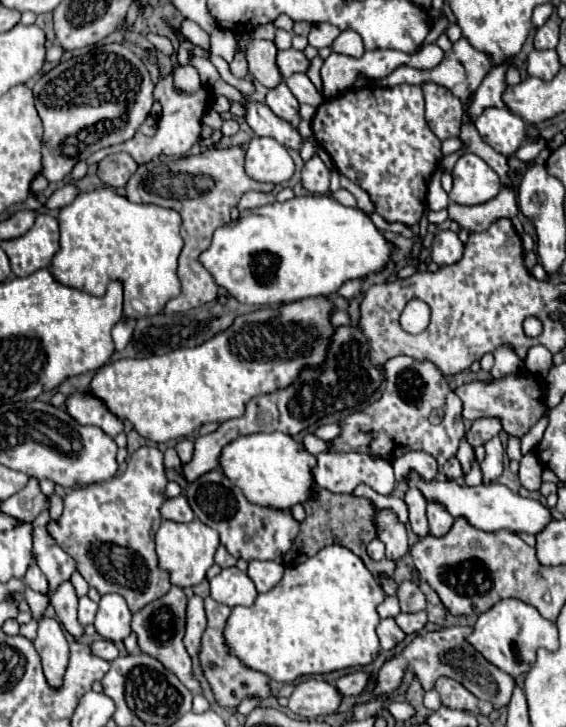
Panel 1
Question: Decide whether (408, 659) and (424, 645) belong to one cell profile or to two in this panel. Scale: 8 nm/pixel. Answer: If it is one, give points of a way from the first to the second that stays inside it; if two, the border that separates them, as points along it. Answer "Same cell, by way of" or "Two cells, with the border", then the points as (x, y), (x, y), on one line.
Same cell, by way of (415, 651)

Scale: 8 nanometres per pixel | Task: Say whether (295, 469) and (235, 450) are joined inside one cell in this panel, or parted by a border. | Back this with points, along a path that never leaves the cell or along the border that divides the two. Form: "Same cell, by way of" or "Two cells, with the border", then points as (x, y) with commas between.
Same cell, by way of (265, 458)

